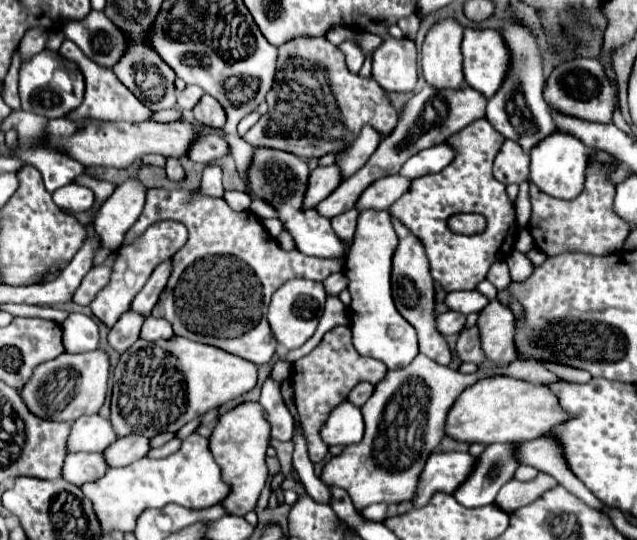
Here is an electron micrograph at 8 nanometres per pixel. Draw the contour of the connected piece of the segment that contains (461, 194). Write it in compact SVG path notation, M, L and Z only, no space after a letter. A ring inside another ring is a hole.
M477 119L459 135L453 135L449 143L453 145L457 157L443 173L431 175L427 179L415 179L411 189L389 207L399 223L403 223L417 239L421 239L429 265L431 277L449 293L475 289L481 283L495 261L505 261L515 243L515 207L505 193L505 185L495 181L491 175L491 165L495 155L503 145L503 135L493 129L487 119ZM455 213L481 213L487 219L487 229L481 235L467 237L455 235L447 227L447 219Z

